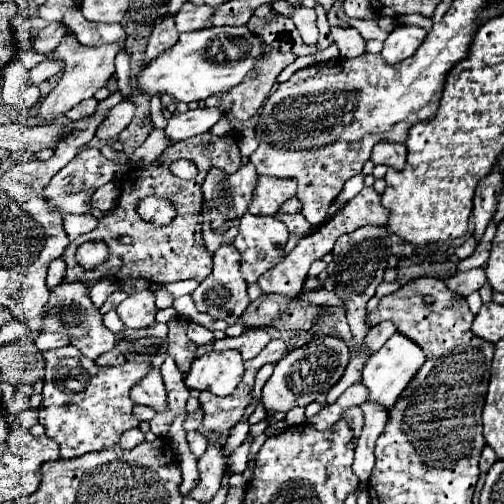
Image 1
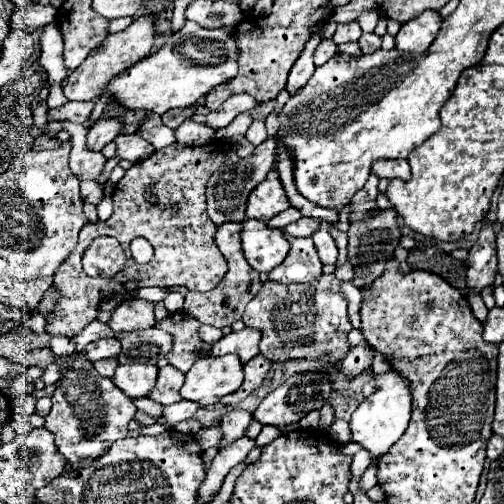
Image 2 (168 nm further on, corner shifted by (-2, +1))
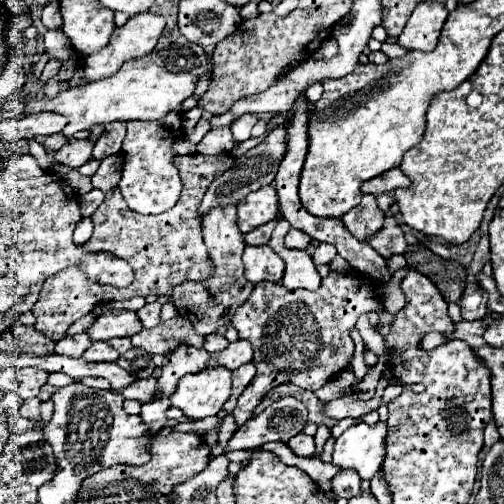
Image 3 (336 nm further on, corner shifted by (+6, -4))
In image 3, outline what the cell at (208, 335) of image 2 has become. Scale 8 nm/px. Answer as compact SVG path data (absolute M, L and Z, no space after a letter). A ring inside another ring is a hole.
M210 334L210 336L206 336L206 340L204 340L204 348L206 348L210 354L224 350L228 344L230 344L230 342L228 342L224 336L220 336L220 334Z

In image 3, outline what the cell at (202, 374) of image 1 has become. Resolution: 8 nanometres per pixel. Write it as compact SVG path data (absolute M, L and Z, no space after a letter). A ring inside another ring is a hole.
M206 368L200 374L188 374L178 382L176 392L170 396L172 406L180 408L186 418L190 420L200 420L206 416L216 416L224 402L230 398L230 370L228 368Z

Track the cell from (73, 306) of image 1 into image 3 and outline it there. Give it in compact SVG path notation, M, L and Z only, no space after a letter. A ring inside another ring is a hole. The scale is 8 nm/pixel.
M92 342L92 346L82 354L82 358L90 362L116 362L118 356L120 354L108 342Z

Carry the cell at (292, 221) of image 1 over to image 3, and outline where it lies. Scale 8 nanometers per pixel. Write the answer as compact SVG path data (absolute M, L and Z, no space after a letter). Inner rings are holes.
M292 228L286 236L286 246L292 250L306 250L310 246L310 242L312 242L312 238L308 238L308 234L304 234L296 228Z

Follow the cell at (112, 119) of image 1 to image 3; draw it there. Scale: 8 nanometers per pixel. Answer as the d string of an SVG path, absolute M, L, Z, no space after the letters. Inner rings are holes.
M70 140L64 148L54 152L54 162L68 168L80 168L90 160L92 146L90 140Z

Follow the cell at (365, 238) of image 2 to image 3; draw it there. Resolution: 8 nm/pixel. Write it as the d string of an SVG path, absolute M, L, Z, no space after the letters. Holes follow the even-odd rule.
M366 194L356 208L342 216L342 222L354 238L366 242L372 234L376 234L382 228L384 214L378 208L376 198L372 194Z

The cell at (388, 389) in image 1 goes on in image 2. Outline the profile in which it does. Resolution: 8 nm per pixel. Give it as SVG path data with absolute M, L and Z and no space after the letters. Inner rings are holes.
M390 369L386 373L372 373L370 379L376 383L376 391L366 397L358 409L352 413L350 419L350 429L352 429L352 441L358 441L364 449L370 449L374 463L370 465L370 469L365 471L358 483L360 491L368 491L377 483L377 465L380 455L386 453L390 449L390 445L394 441L398 441L398 437L406 431L408 421L410 421L410 409L412 409L412 393L410 393L410 381L406 377L400 377L400 373L396 369Z

